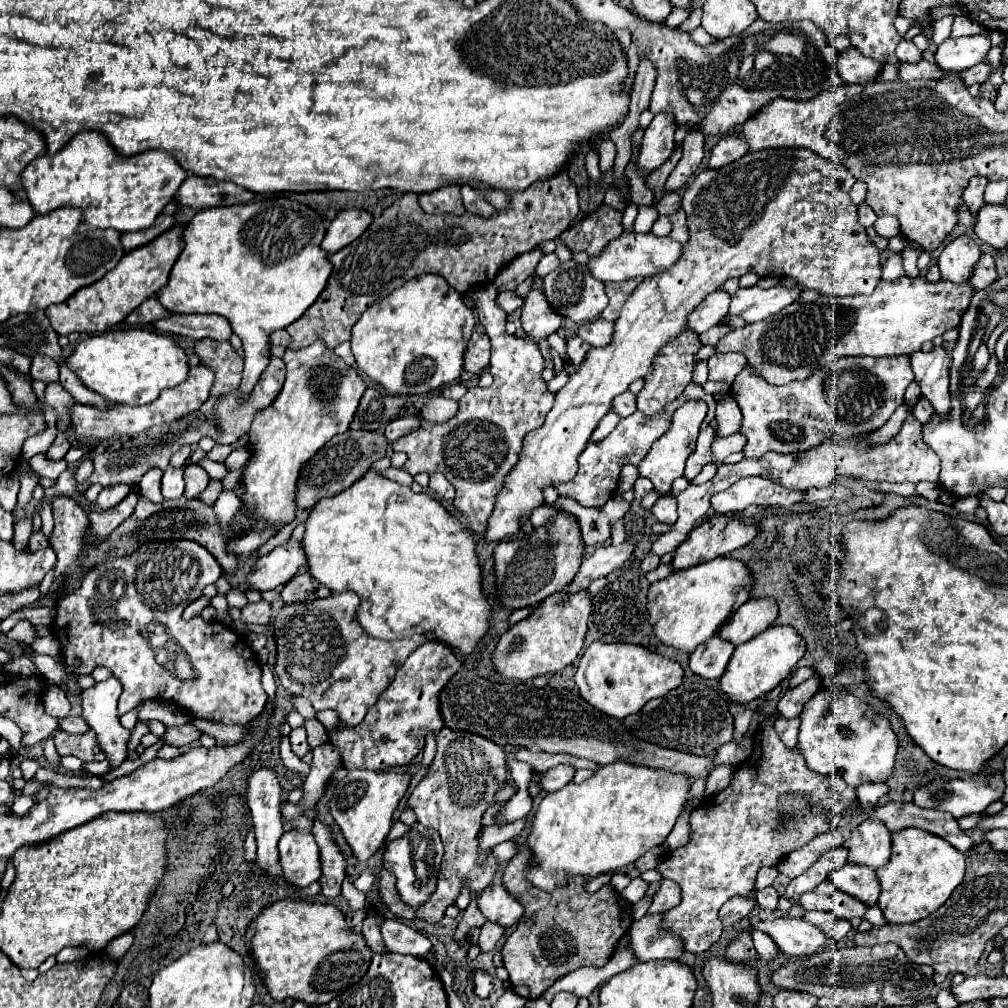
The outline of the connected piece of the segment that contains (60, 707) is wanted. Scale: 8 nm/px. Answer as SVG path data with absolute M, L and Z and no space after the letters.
M49 686L49 688L45 690L45 700L43 700L43 704L45 704L45 712L47 712L49 716L59 714L59 716L55 716L55 718L65 718L67 712L69 712L69 700L67 700L65 690L63 690L61 686Z

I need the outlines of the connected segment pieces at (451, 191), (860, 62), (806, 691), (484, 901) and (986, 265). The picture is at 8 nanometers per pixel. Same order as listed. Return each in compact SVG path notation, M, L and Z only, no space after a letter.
M447 184L433 192L423 192L419 194L419 206L425 212L463 212L459 186Z
M849 46L843 52L839 52L837 70L845 84L865 84L877 76L877 72L881 70L881 64L877 64L877 60L869 60L861 56L857 48Z
M811 676L807 682L799 684L797 688L787 690L787 694L777 702L777 714L787 720L799 716L803 710L803 704L817 692L817 686L819 686L819 678Z
M487 886L481 892L477 906L489 922L495 922L503 928L515 926L523 916L523 906L503 886Z
M981 254L979 262L977 262L975 268L973 268L973 274L971 274L969 282L975 286L975 290L983 290L983 288L989 286L995 278L997 278L997 272L995 272L995 264L993 264L991 254Z

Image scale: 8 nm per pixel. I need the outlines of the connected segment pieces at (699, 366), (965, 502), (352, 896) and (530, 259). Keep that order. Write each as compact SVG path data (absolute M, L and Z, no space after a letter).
M697 360L695 368L693 368L693 382L695 384L707 382L707 360Z
M977 496L958 498L954 504L957 512L960 514L967 514L967 516L971 516L971 514L975 512L975 508L977 508L977 506L979 506L979 500L977 500Z
M345 878L345 880L343 880L341 896L349 902L351 912L357 912L357 910L361 910L361 908L365 906L365 894L363 894L363 892L359 892L359 890L349 882L349 878Z
M533 248L531 252L525 252L517 258L513 258L495 278L495 288L499 292L511 292L515 290L523 280L527 280L529 276L535 274L535 266L539 262L539 258L543 256L543 252L539 248Z

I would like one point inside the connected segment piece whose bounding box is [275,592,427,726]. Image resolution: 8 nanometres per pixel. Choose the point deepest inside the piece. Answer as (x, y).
(323, 654)

